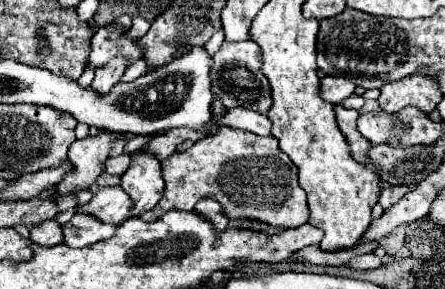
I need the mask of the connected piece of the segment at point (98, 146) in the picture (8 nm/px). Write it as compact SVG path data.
M104 130L102 134L74 140L74 144L68 150L68 160L72 164L72 170L58 184L60 196L76 188L88 190L102 174L104 160L108 158L108 152L116 140L118 136L114 136L112 132L104 132Z

